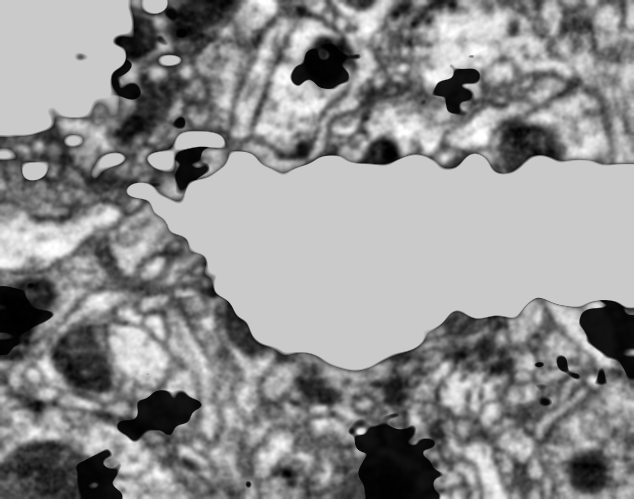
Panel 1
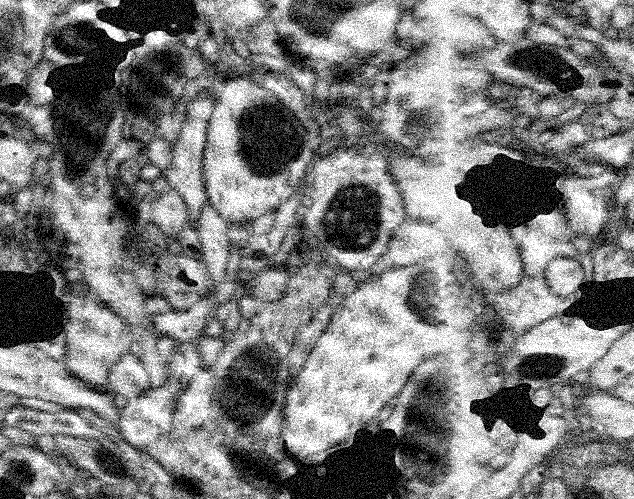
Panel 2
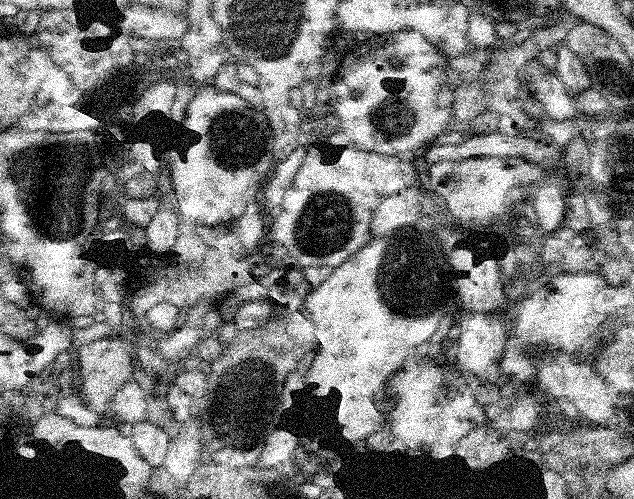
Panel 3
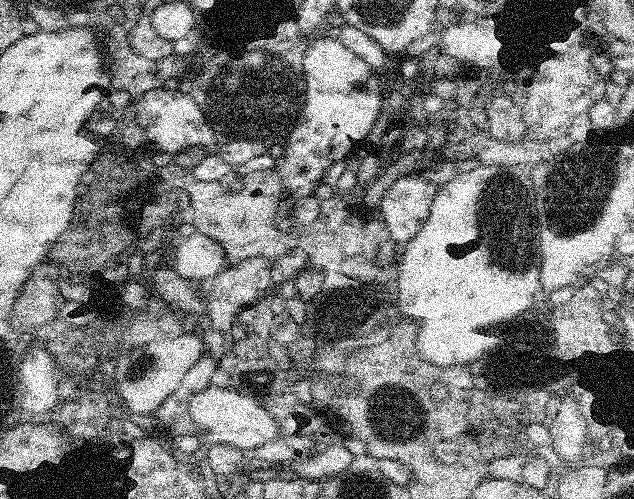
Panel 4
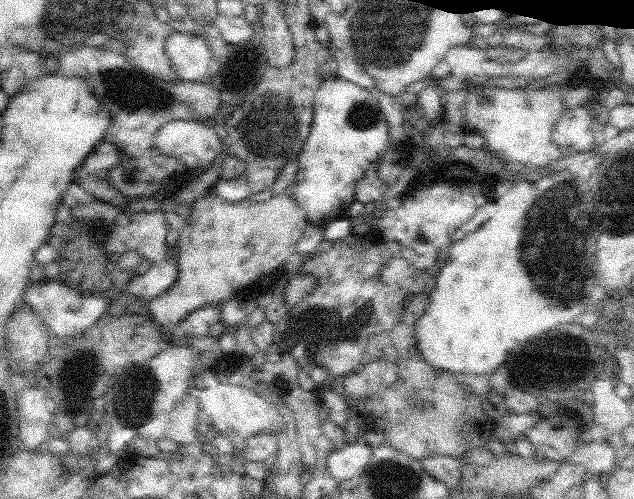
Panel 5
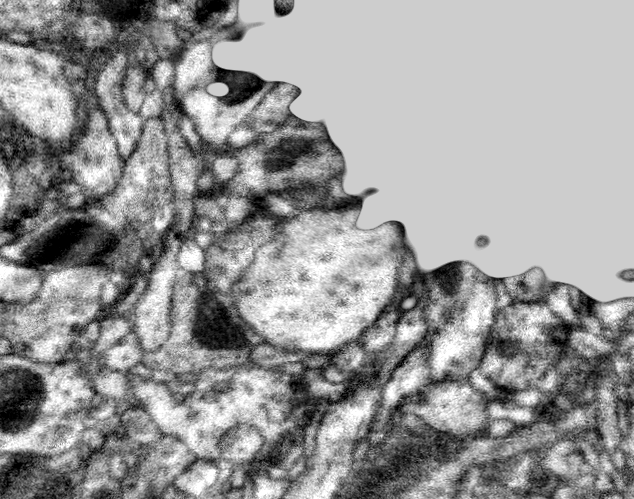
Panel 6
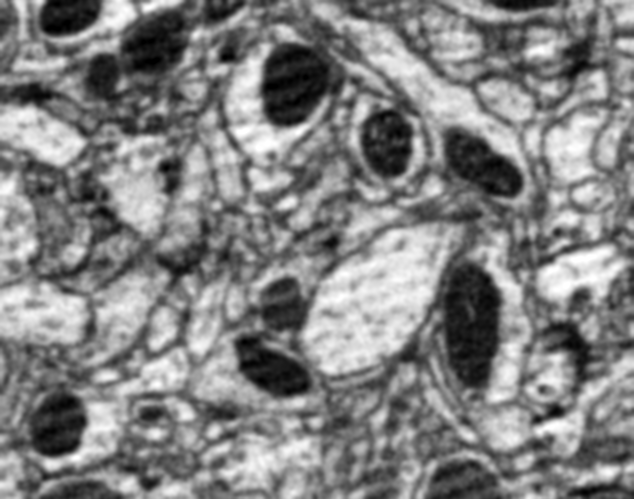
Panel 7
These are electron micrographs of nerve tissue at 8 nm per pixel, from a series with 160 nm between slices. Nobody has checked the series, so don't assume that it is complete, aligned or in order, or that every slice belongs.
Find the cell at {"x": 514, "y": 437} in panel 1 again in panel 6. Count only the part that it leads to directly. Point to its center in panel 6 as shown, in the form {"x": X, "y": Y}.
{"x": 451, "y": 407}

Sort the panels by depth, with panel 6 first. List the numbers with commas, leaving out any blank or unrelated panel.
6, 7, 2, 3, 1, 5, 4

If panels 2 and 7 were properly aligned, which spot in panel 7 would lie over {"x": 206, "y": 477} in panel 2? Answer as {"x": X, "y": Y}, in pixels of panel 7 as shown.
{"x": 241, "y": 399}

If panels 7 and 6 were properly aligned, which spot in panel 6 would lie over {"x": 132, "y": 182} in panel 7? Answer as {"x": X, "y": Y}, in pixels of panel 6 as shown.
{"x": 97, "y": 147}

